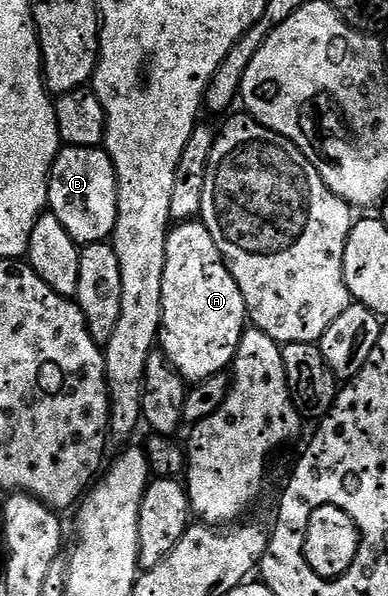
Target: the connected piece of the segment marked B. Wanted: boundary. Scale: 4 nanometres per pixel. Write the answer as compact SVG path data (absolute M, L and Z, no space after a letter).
M61 146L60 152L56 154L56 160L52 162L52 171L48 175L47 210L54 217L58 217L58 221L62 221L66 233L70 233L75 243L87 245L105 242L116 227L118 217L118 181L112 158L109 157L107 150L100 147Z

